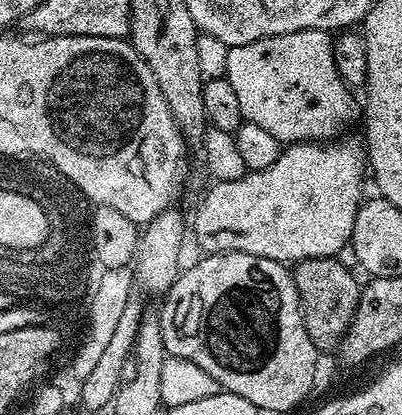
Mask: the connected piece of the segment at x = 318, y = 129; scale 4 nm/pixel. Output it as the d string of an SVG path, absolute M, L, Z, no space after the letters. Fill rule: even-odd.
M311 29L264 37L251 44L229 48L224 77L236 92L236 101L240 101L243 120L260 125L260 129L272 133L283 145L333 140L337 136L334 134L350 119L350 91L338 72L334 43L330 39L333 39L331 32Z

